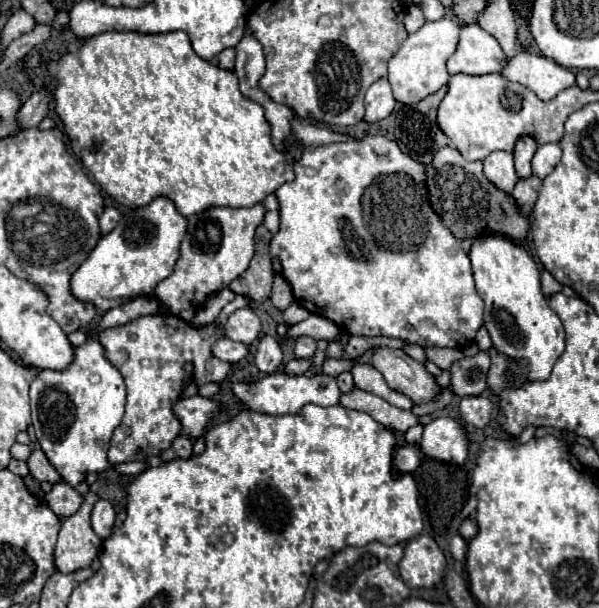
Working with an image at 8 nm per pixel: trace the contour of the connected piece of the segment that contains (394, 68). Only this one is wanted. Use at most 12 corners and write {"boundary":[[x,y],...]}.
{"boundary":[[426,22],[388,62],[398,102],[414,106],[448,84],[460,28]]}

